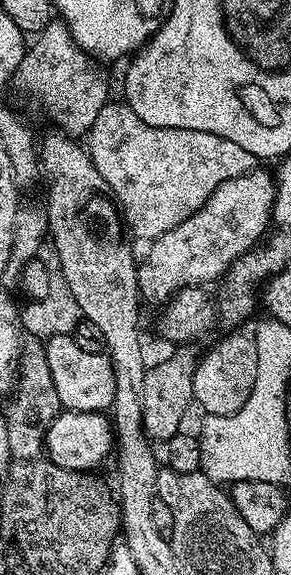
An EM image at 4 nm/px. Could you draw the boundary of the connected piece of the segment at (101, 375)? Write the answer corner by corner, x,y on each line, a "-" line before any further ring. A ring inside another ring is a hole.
58,334
44,341
48,371
52,371
52,383
56,386
59,406
71,413
102,413
109,410
116,395
116,375
105,352
93,353
76,347
71,334

